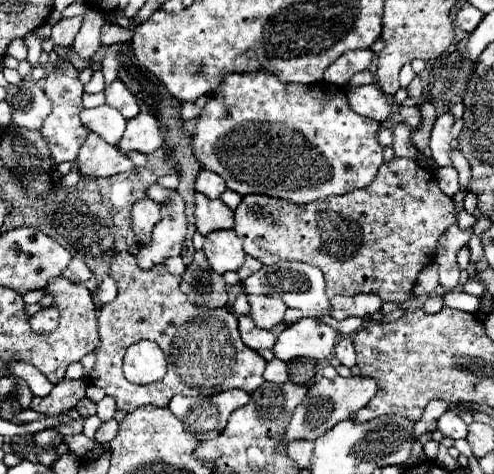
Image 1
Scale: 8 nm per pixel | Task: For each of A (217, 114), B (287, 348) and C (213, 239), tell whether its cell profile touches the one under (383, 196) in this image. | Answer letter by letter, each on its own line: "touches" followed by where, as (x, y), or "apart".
A: touches (319, 198)
B: apart
C: touches (240, 240)

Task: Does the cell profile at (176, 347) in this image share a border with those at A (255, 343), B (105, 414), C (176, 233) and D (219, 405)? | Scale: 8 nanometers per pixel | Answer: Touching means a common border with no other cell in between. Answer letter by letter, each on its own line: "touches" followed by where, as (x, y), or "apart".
A: touches (242, 339)
B: touches (114, 400)
C: touches (141, 266)
D: touches (208, 396)

